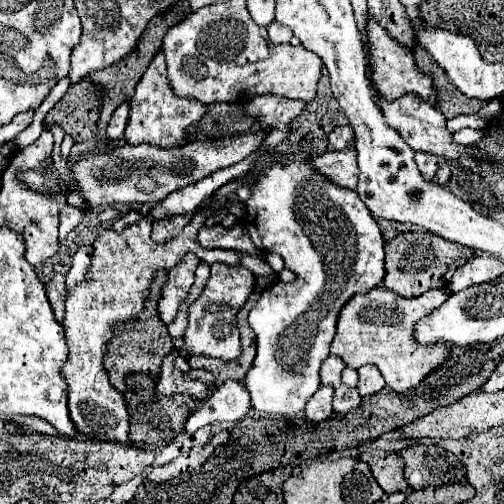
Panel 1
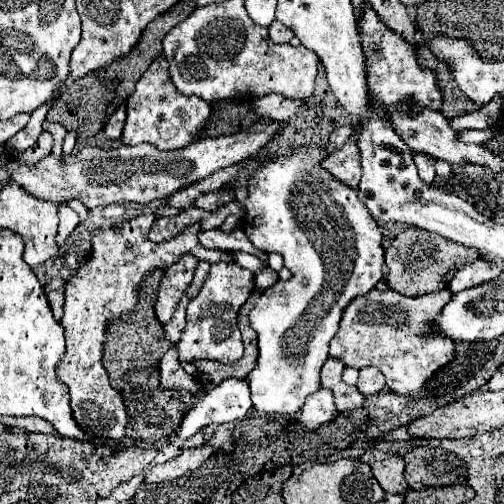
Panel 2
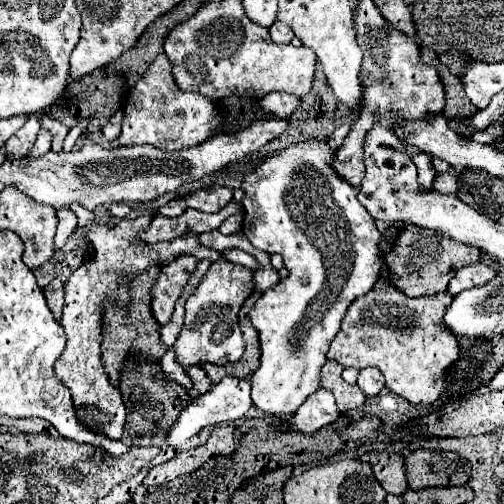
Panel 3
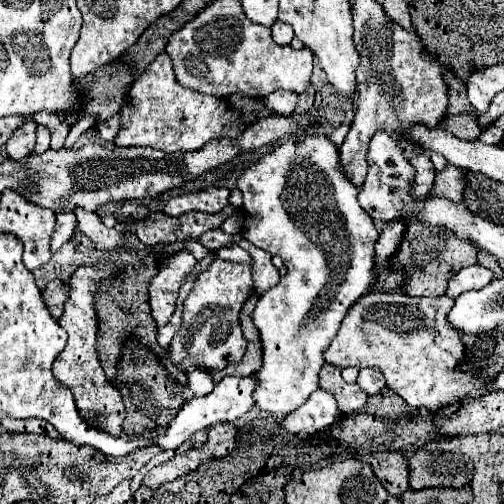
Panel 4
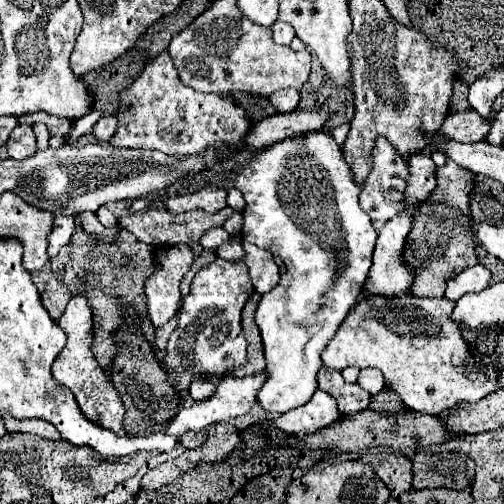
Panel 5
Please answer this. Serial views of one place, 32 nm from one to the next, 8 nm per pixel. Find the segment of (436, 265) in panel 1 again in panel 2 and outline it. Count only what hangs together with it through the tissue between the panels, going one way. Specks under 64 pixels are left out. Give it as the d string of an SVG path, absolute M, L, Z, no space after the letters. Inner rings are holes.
M406 228L386 248L386 268L388 268L386 286L396 290L402 296L412 296L412 298L434 292L434 290L442 290L448 286L448 282L452 280L454 272L460 266L476 258L478 258L478 252L474 248L466 248L462 244L444 240L442 236L436 236L432 232Z

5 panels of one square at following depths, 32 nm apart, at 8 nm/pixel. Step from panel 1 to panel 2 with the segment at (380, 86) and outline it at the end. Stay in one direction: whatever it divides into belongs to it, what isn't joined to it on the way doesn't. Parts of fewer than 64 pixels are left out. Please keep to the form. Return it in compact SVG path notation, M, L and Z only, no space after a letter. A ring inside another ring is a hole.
M366 4L364 16L358 24L362 48L366 54L366 76L368 76L368 88L372 92L372 102L376 106L390 106L390 104L402 104L406 98L410 98L416 108L428 106L434 110L440 110L442 106L442 94L436 86L434 74L430 70L422 70L416 62L416 48L414 44L404 42L400 36L396 36L392 30L388 30L376 12Z

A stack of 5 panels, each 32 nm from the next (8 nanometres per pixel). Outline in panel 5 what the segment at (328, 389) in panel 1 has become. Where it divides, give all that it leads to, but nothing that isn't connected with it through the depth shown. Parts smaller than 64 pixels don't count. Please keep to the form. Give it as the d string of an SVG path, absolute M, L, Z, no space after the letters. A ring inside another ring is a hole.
M316 390L314 396L304 406L276 418L272 426L294 436L308 436L316 430L322 430L334 424L338 418L340 414L336 408L336 400L332 400L328 392Z

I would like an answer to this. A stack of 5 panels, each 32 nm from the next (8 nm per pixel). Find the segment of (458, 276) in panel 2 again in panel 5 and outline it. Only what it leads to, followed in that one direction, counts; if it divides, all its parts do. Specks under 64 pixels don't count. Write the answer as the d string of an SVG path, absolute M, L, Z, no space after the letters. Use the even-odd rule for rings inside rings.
M476 264L472 268L466 268L454 280L448 282L446 296L452 298L452 300L458 300L466 292L480 292L482 288L488 286L488 282L490 282L490 270L486 270L484 266Z

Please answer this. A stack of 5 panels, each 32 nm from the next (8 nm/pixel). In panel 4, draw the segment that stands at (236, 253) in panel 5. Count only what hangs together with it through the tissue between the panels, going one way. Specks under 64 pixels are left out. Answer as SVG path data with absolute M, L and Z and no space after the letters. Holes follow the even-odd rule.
M240 246L222 248L222 250L218 250L218 256L224 258L224 260L228 260L228 262L238 262L238 264L248 264L248 266L252 266L252 256L250 256L246 250L242 250Z

